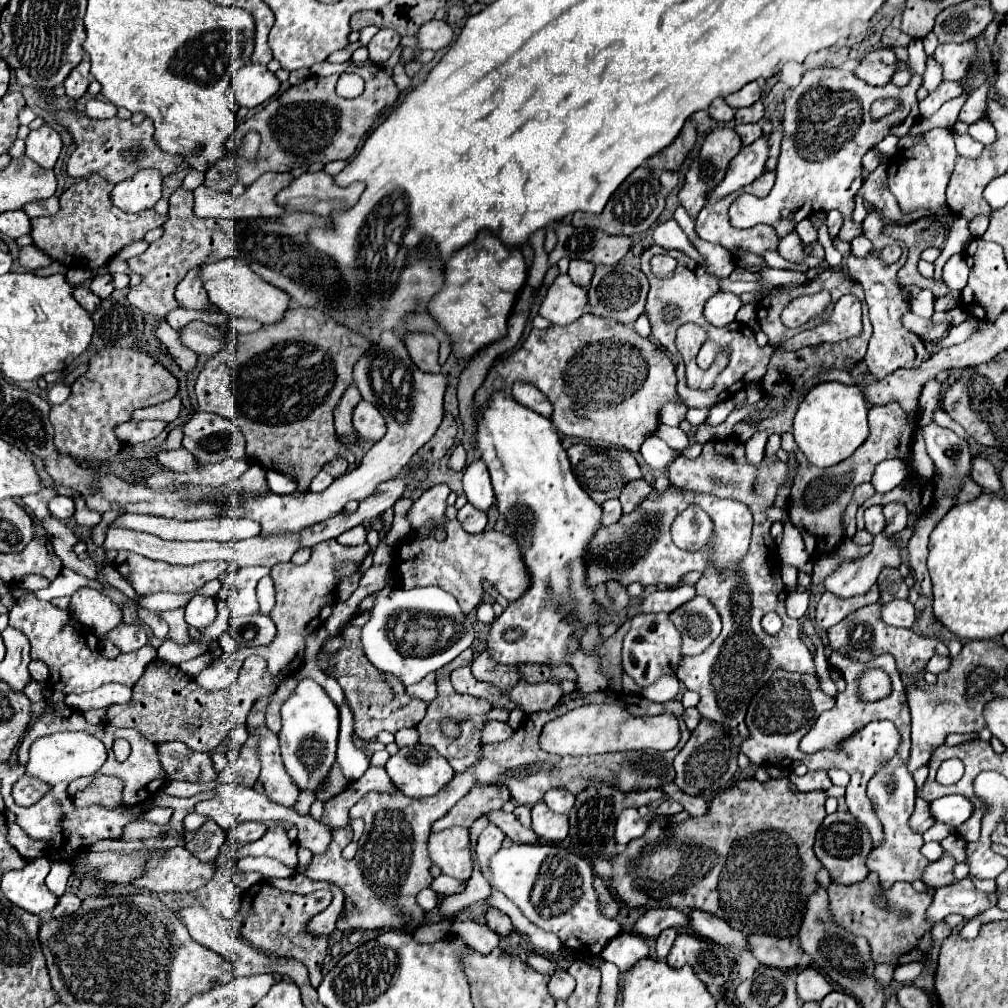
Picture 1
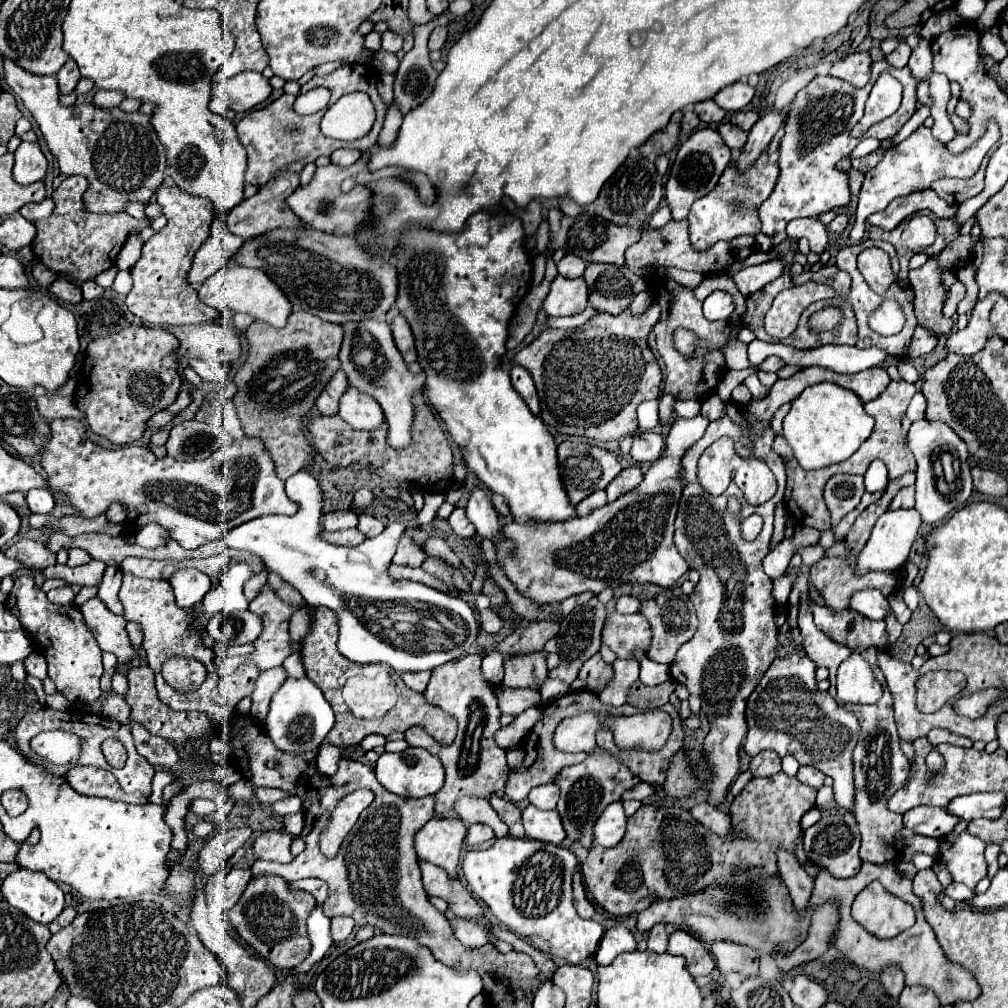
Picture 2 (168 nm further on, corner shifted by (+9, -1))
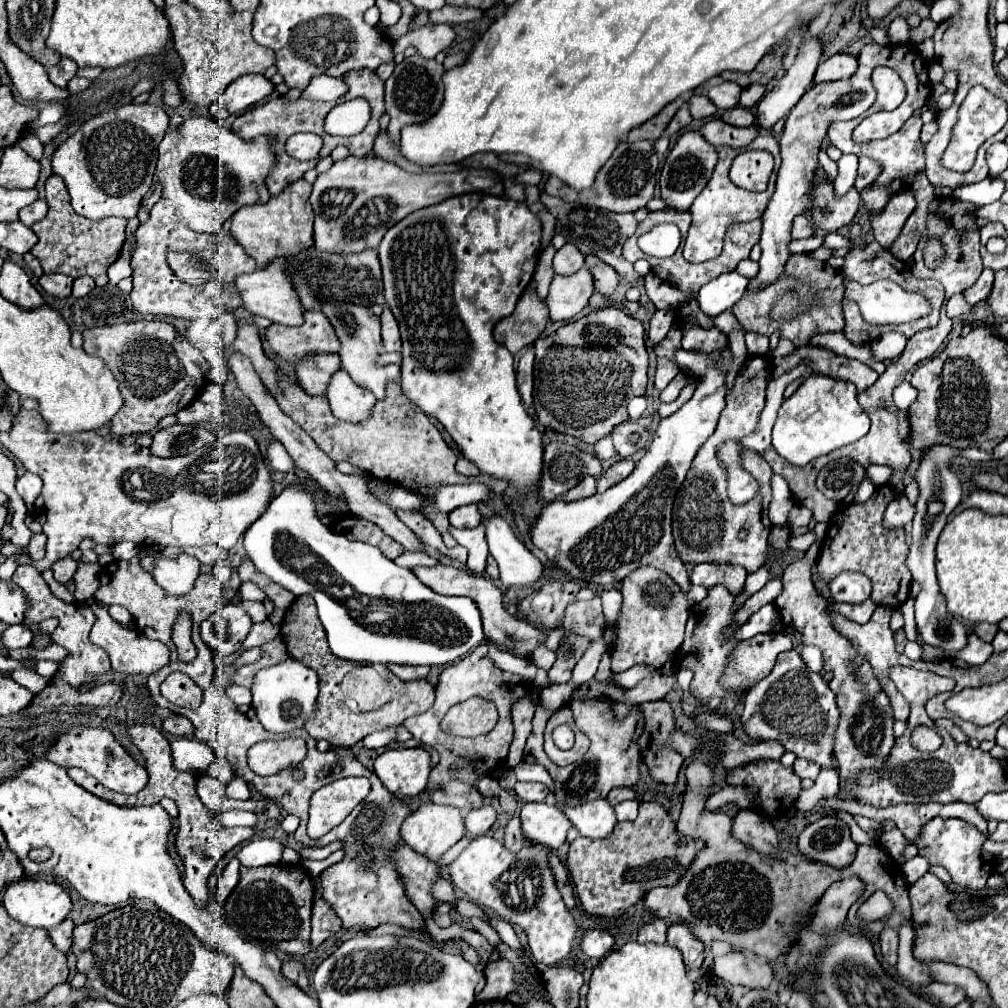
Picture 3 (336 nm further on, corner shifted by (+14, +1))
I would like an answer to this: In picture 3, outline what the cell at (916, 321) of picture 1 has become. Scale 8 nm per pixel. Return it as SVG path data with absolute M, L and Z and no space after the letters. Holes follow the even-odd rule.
M985 268L983 274L977 278L977 282L969 290L963 292L967 304L973 306L973 304L985 300L989 296L989 292L991 292L991 286L993 286L993 272L989 272L989 268Z

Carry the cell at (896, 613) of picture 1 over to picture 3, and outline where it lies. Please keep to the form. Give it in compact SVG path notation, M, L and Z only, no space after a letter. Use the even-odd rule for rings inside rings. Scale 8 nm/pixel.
M843 572L835 580L829 582L833 602L847 602L847 604L861 604L871 596L871 582L865 574L859 572Z

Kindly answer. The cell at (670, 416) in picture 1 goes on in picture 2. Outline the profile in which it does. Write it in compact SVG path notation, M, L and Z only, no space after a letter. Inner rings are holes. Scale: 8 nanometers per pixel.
M648 400L638 406L638 426L640 430L652 430L658 424L658 400Z

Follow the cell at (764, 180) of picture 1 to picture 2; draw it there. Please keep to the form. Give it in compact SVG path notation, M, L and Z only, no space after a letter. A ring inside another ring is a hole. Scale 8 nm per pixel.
M762 152L760 158L752 164L748 170L738 170L734 160L728 164L724 174L720 176L716 188L692 204L692 210L688 214L690 222L690 242L694 250L708 250L712 244L720 240L730 240L742 234L758 234L760 232L760 218L756 208L760 202L764 202L770 192L774 190L776 178L778 178L778 164L768 160L768 154Z

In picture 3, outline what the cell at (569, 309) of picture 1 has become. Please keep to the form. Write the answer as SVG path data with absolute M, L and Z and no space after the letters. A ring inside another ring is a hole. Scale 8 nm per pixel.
M581 268L571 276L555 274L547 296L549 318L551 320L573 318L587 306L591 294L593 294L593 276L589 274L589 270Z

